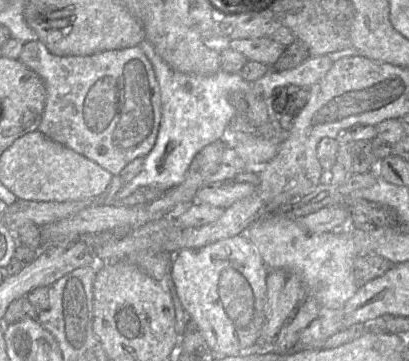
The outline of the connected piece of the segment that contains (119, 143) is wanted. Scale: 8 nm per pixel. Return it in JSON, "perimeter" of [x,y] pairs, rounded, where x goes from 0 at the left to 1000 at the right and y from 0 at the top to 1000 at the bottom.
{"perimeter":[[[86,111],[59,125],[44,163],[61,183],[83,197],[103,219],[110,235],[112,285],[93,363],[122,385],[235,449],[274,485],[291,485],[313,452],[333,438],[355,438],[369,421],[381,396],[394,343],[396,285],[391,244],[372,177],[340,125],[320,133],[252,141],[218,155],[139,155],[127,150],[98,111]]]}

